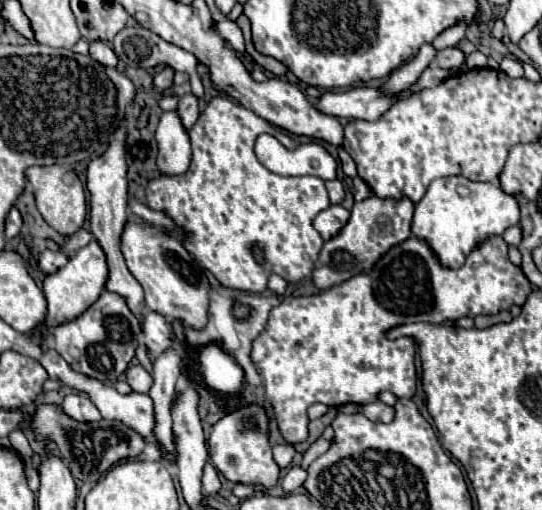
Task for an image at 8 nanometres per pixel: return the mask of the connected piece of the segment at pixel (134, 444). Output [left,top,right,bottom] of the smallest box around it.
[30,404,144,482]

